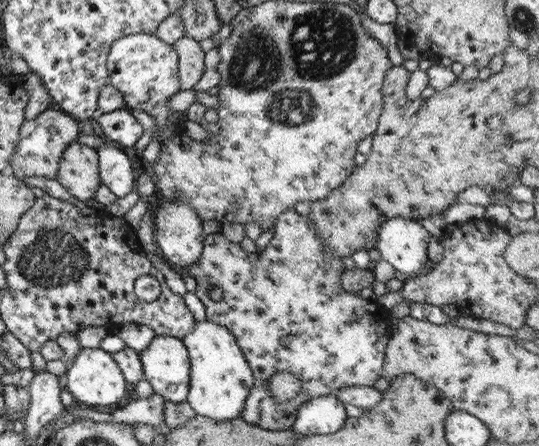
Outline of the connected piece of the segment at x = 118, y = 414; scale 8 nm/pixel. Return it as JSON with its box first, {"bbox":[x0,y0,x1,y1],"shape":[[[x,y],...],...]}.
{"bbox":[109,392,164,427],"shape":[[[152,392],[147,398],[138,398],[132,400],[122,407],[115,406],[109,409],[113,423],[126,423],[129,425],[141,422],[142,424],[150,424],[154,427],[163,424],[162,420],[162,404],[164,399]]]}

